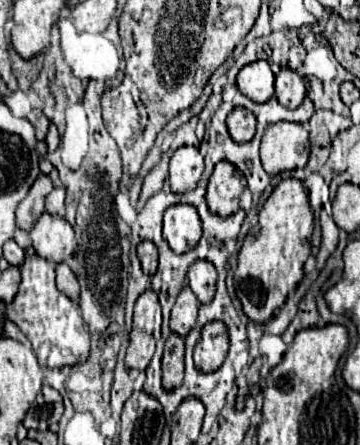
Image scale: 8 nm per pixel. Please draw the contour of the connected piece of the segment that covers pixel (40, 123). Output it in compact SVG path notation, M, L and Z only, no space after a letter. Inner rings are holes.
M34 109L34 111L30 111L28 121L30 121L30 123L34 125L34 129L36 129L36 139L38 139L38 141L44 141L46 133L48 133L48 117L46 117L42 111Z

